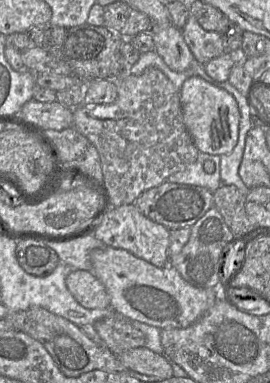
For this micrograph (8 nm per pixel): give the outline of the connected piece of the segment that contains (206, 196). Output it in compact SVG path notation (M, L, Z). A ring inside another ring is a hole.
M163 182L141 193L134 204L149 219L169 230L193 226L212 206L213 193L200 186Z

